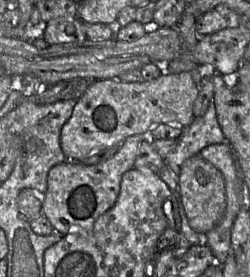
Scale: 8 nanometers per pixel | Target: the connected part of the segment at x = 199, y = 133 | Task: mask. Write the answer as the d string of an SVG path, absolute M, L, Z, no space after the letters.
M213 100L203 116L195 118L190 125L183 127L182 135L177 141L177 147L167 156L165 162L178 181L181 167L187 159L200 154L201 150L209 145L226 141L217 121Z

